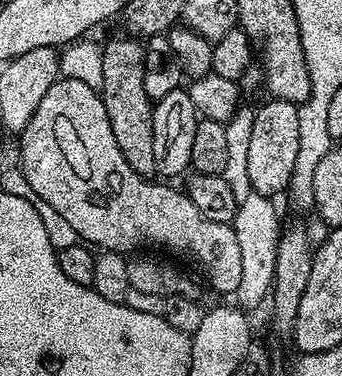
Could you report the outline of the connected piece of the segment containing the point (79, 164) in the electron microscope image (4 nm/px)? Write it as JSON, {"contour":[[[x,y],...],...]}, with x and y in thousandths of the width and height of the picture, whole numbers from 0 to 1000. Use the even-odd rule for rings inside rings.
{"contour":[[[184,205],[167,210],[158,226],[146,226],[146,237],[135,237],[135,258],[111,269],[111,290],[99,290],[85,327],[56,354],[53,372],[53,444],[67,455],[76,481],[88,481],[88,503],[99,503],[99,513],[111,513],[111,524],[123,524],[123,535],[135,535],[135,545],[146,545],[146,556],[170,566],[170,577],[187,580],[249,649],[281,662],[354,673],[398,673],[412,662],[471,657],[474,665],[494,668],[480,670],[494,681],[529,678],[532,686],[576,699],[596,718],[596,731],[626,771],[675,782],[696,769],[708,691],[681,596],[591,577],[567,535],[556,535],[535,505],[512,508],[480,489],[488,484],[447,481],[392,460],[392,449],[368,439],[368,418],[357,418],[345,375],[333,375],[333,343],[322,343],[322,311],[310,311],[310,279],[292,263],[284,234],[251,226],[251,215]]]}

